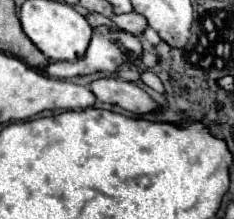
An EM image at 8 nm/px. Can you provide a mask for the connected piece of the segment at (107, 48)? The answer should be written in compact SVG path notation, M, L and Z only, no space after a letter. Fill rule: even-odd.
M94 27L90 47L86 55L74 63L56 61L46 67L46 73L56 79L82 77L90 73L116 73L118 67L126 61L126 53L142 55L140 37L112 27Z

